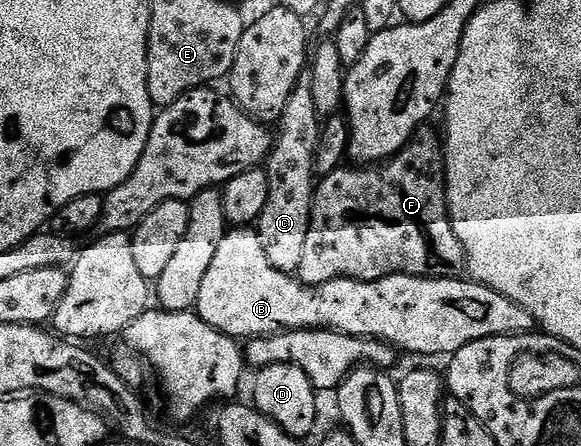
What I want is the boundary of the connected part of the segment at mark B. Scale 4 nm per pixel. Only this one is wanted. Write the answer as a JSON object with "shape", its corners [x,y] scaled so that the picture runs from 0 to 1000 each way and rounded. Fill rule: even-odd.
{"shape":[[[439,513],[392,516],[360,592],[360,612],[353,612],[339,704],[361,733],[406,765],[446,760],[451,751],[475,751],[480,742],[578,742],[616,760],[651,760],[707,796],[764,800],[781,796],[814,765],[857,751],[912,751],[924,733],[910,693],[897,693],[897,684],[876,675],[876,666],[845,643],[797,621],[745,626],[733,617],[671,617],[647,635],[620,626],[575,626],[551,643],[528,643],[508,617],[492,617],[463,594],[463,576],[456,576],[449,531]]]}

